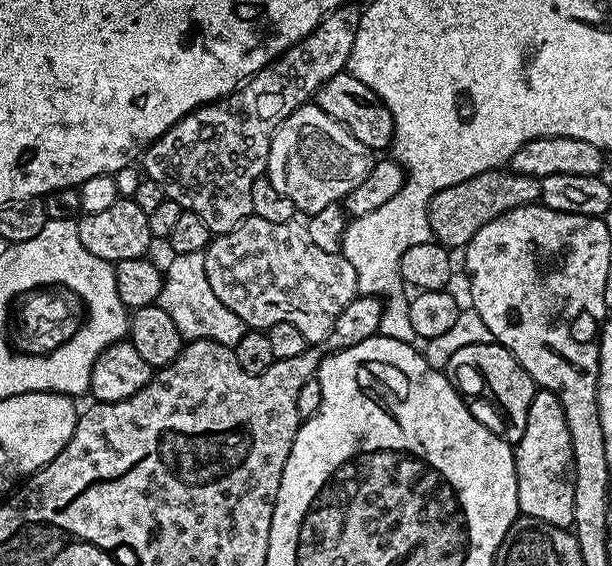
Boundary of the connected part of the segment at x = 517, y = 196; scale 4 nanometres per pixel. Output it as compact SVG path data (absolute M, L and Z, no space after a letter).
M512 170L480 172L478 176L472 176L455 186L447 186L443 190L439 190L431 198L429 203L429 225L433 231L432 239L450 250L464 249L465 245L471 242L471 238L475 238L475 234L479 234L479 230L483 230L483 226L487 226L487 222L491 222L519 206L536 204L540 199L541 182L536 176L519 174Z

